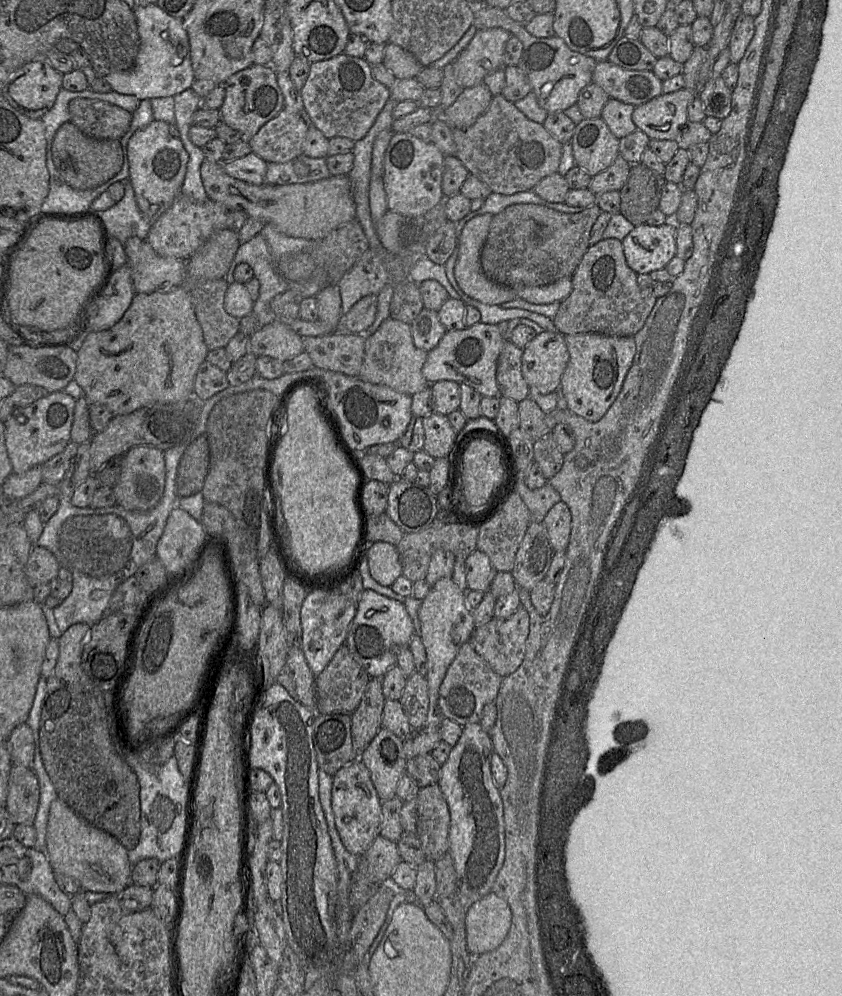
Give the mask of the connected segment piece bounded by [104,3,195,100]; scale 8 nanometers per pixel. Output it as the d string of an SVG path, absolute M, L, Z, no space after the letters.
M157 3L133 8L140 36L140 49L135 66L124 72L110 73L104 79L112 90L134 95L140 100L176 94L191 87L195 80L192 68L190 43L183 26L183 18L177 18L161 9Z

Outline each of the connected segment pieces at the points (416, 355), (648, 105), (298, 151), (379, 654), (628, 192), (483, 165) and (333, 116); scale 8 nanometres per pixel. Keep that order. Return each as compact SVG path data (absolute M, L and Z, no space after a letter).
M389 317L381 323L375 333L366 338L363 363L357 378L412 396L433 384L422 374L427 354L428 352L414 345L411 325Z
M688 89L661 94L635 107L632 120L651 140L679 142L679 132L688 123L688 106L698 95Z
M283 108L249 140L255 154L267 163L285 163L303 154L308 126L301 113Z
M364 589L344 644L371 678L383 678L396 665L397 649L408 647L414 633L412 619L403 603L371 589Z
M634 164L630 168L626 184L620 192L620 214L635 227L646 223L650 215L659 209L662 190L667 181L664 175L644 166Z
M503 94L493 96L488 110L472 126L464 129L452 128L452 131L457 146L456 157L462 161L470 174L483 181L494 193L512 195L531 191L543 178L558 173L563 144L542 124L529 120Z
M345 53L310 63L300 94L312 125L325 137L346 137L355 142L366 136L390 99L389 88L374 78L371 65L364 58Z

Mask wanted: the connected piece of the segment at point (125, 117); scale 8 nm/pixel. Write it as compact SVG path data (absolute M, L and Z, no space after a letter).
M75 98L68 109L70 122L95 139L120 140L132 121L132 113L100 100Z

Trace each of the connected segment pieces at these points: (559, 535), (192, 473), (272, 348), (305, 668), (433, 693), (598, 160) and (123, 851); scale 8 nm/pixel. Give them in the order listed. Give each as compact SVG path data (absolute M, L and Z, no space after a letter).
M559 501L548 511L542 522L553 550L566 551L571 534L571 513L568 506Z
M206 434L193 440L185 449L177 469L177 496L187 497L203 488L209 470L209 444Z
M279 319L259 328L249 337L249 351L282 362L304 351L302 338Z
M289 648L286 665L275 681L296 701L309 709L316 709L315 675L305 659L302 648Z
M442 578L431 586L430 592L422 600L419 620L421 622L421 639L427 657L425 677L428 683L429 707L426 723L436 723L439 726L444 718L439 706L440 686L460 647L470 640L476 627L472 610L466 603L466 593L454 583L452 578Z
M601 117L584 119L578 124L575 128L571 145L576 166L584 170L591 177L605 171L620 156L619 139L611 133L609 127Z
M58 798L50 805L45 839L53 872L73 878L82 890L120 895L131 883L128 850L116 837L88 823Z

